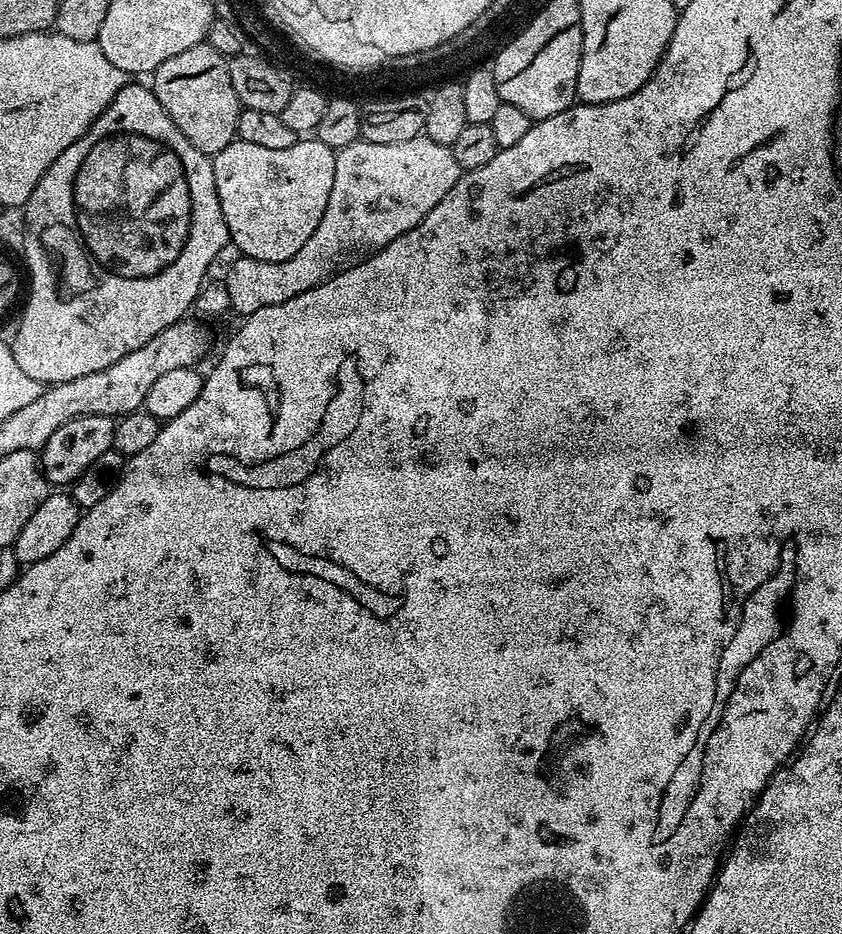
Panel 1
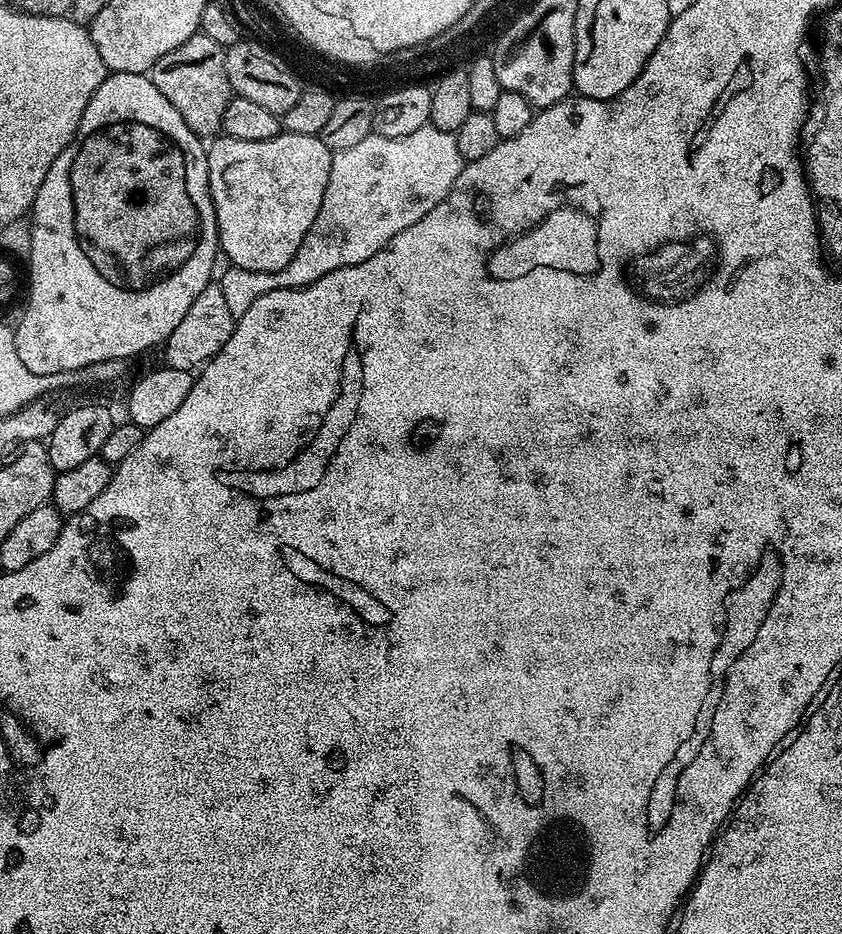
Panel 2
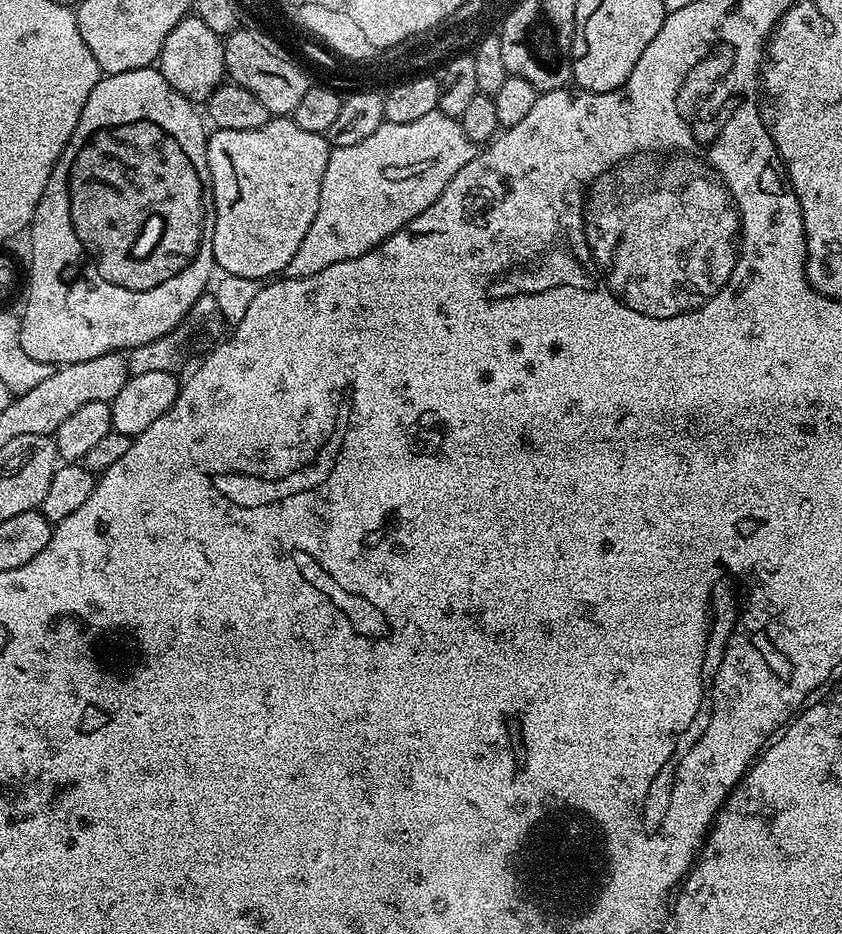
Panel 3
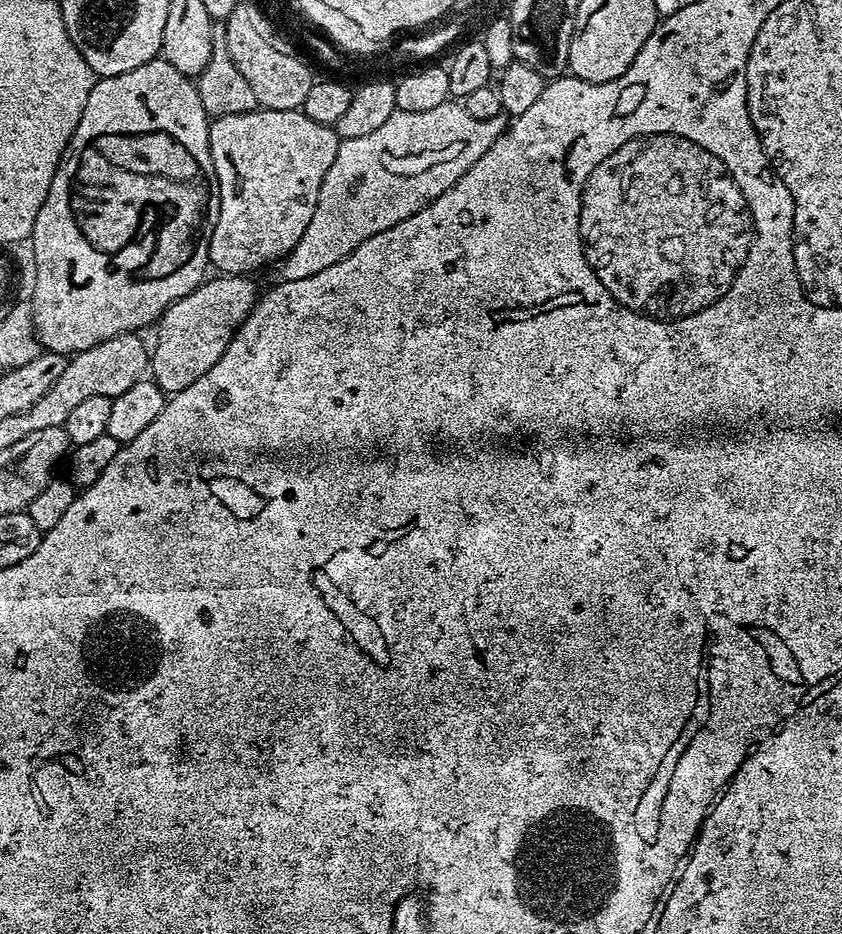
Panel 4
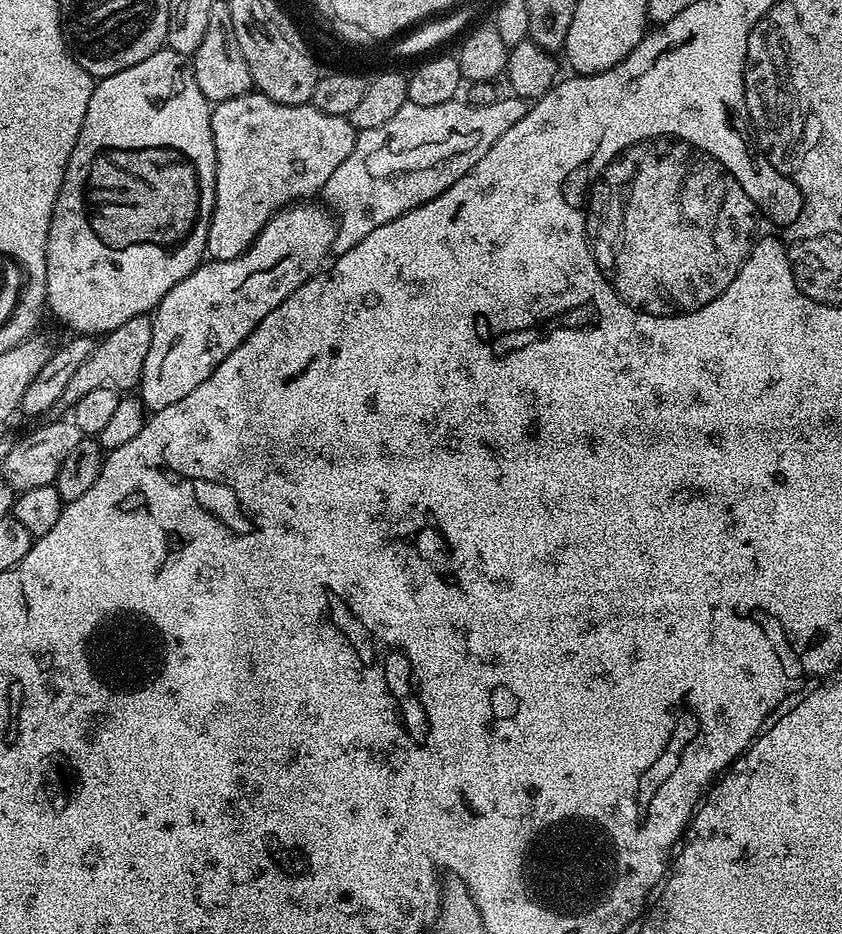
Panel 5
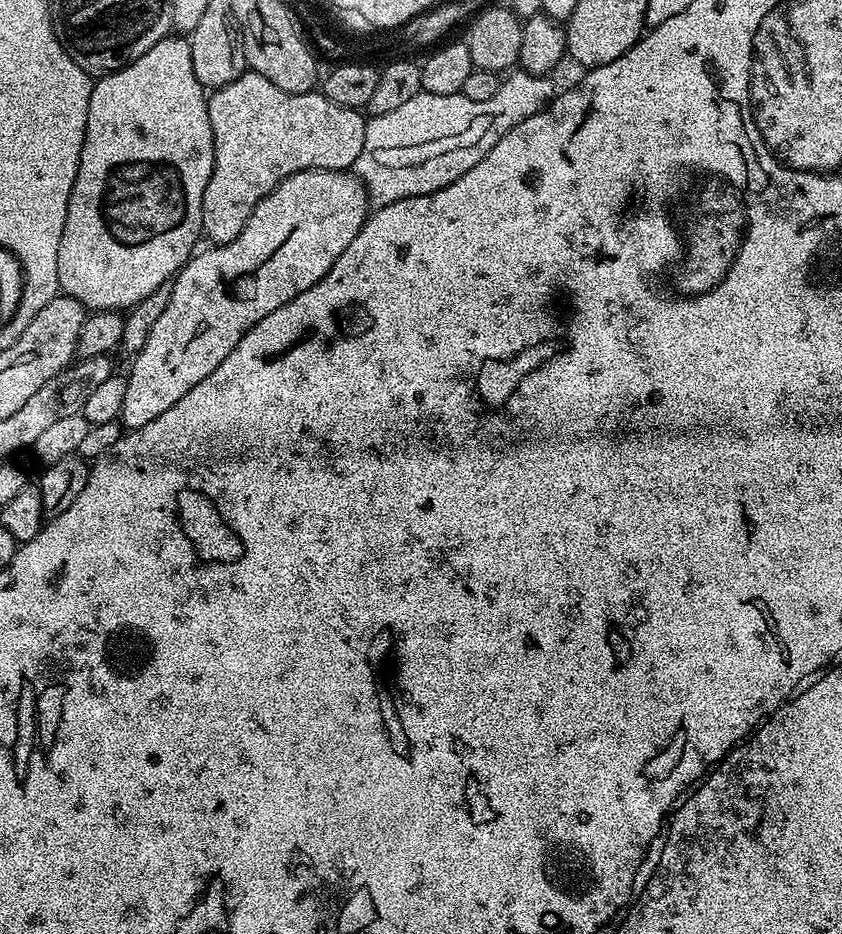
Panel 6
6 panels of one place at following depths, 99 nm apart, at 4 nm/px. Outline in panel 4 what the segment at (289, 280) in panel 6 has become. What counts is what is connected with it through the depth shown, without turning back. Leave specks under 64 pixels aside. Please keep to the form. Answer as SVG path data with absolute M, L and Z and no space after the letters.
M220 274L215 278L217 280L205 279L199 288L178 298L178 302L171 304L160 316L158 327L155 329L156 345L153 343L150 348L150 376L165 394L181 392L186 390L186 386L190 386L190 382L198 382L198 378L202 378L202 374L206 374L206 370L210 370L210 366L214 366L214 362L222 358L226 346L236 335L236 329L244 323L244 319L256 305L258 291L256 292L256 284L251 275Z

